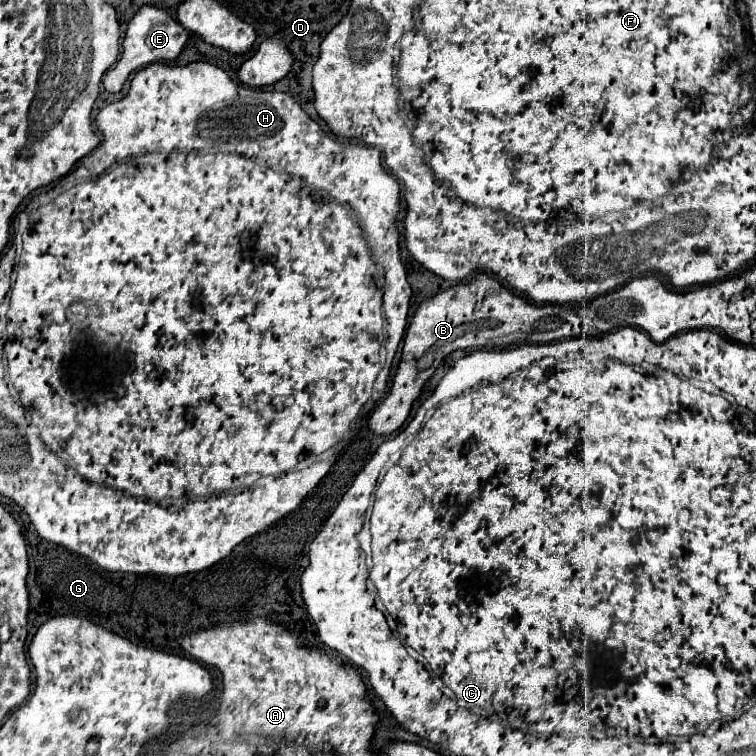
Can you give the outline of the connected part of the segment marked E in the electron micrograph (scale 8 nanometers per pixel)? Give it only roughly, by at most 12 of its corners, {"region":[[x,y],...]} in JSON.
{"region":[[144,5],[104,77],[120,93],[130,73],[180,55],[188,31]]}

